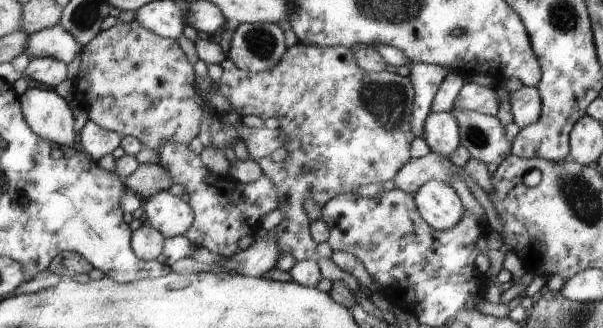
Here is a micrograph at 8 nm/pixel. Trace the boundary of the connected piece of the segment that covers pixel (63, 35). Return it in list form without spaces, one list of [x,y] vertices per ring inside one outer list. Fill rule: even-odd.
[[[57,25],[28,34],[24,53],[32,59],[47,57],[69,64],[77,55],[80,55],[82,48],[82,44],[78,44],[70,32]]]

